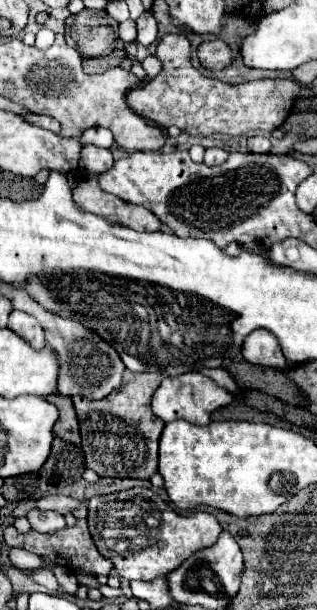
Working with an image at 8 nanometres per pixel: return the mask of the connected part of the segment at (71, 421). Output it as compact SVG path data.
M55 393L55 395L49 395L47 399L59 409L59 419L57 419L55 427L53 427L55 435L69 441L69 443L79 445L79 441L81 441L81 437L79 437L79 421L77 421L75 409L73 409L71 397L63 397L63 395Z

